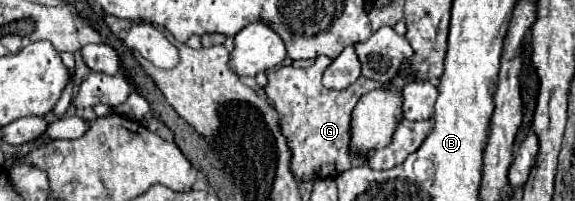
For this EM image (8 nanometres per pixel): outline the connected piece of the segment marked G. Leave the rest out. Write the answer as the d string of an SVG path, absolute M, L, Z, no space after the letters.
M319 56L309 68L283 66L275 72L267 72L269 84L265 86L265 92L279 114L279 128L291 152L289 166L299 182L335 178L337 174L367 162L367 156L351 152L351 112L367 92L389 88L383 82L359 76L357 82L345 90L329 90L321 84L321 76L331 62L333 60L327 56Z

